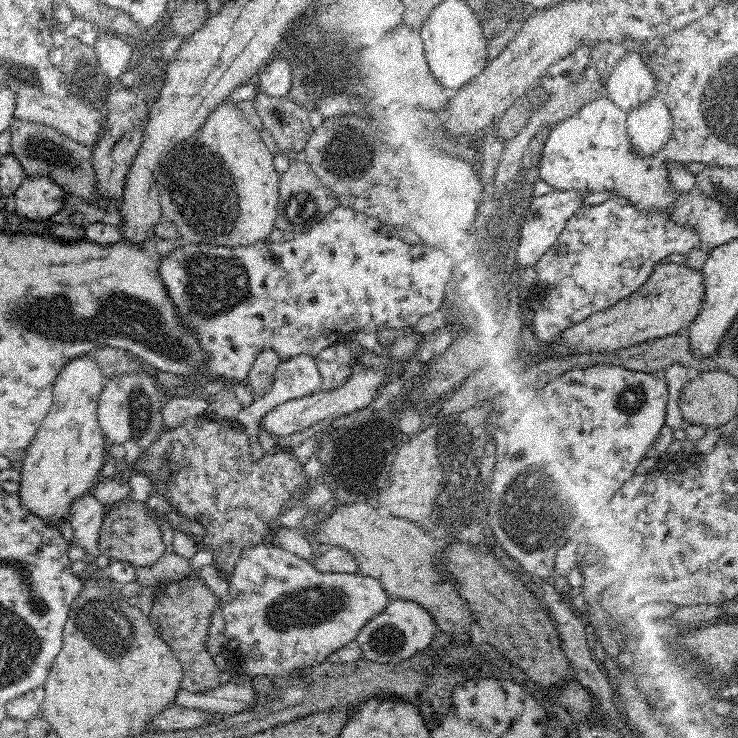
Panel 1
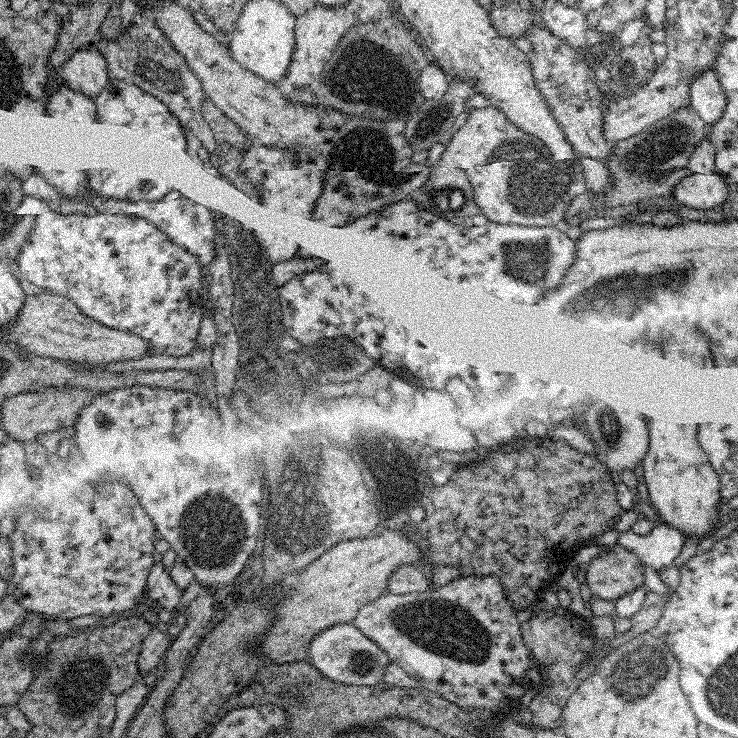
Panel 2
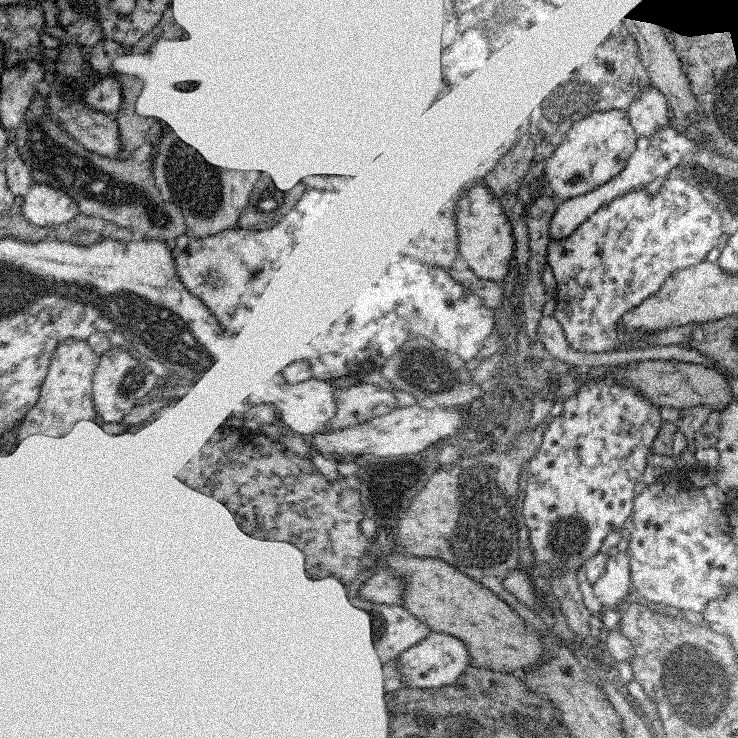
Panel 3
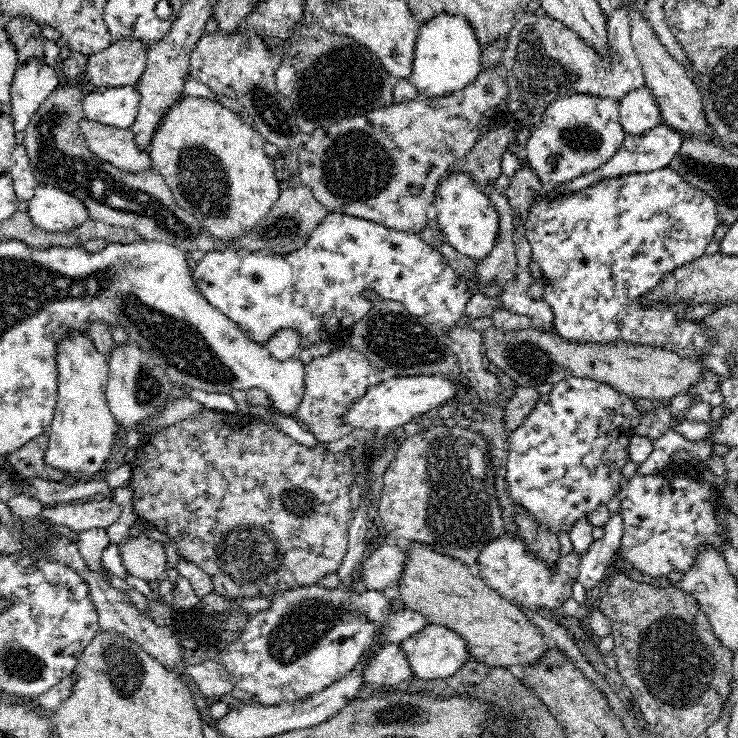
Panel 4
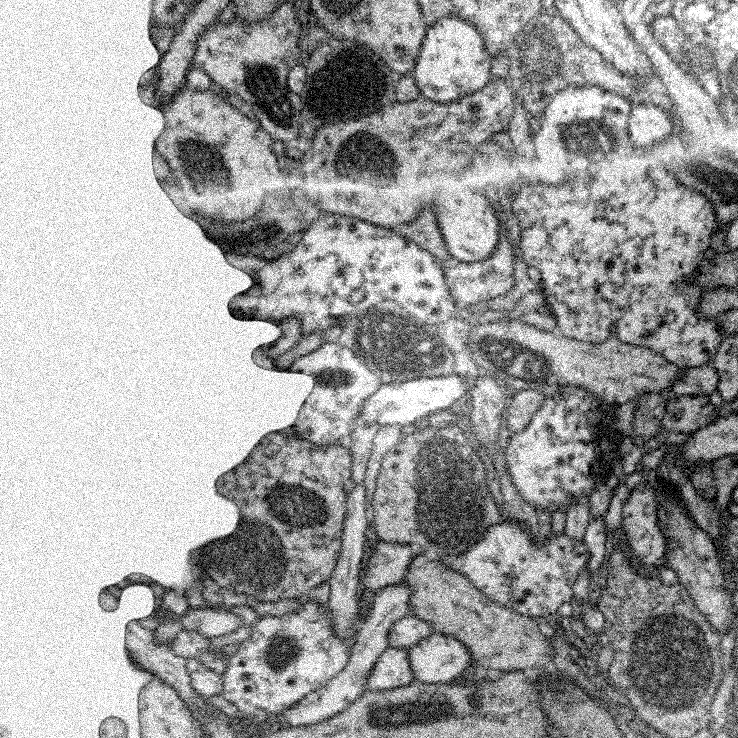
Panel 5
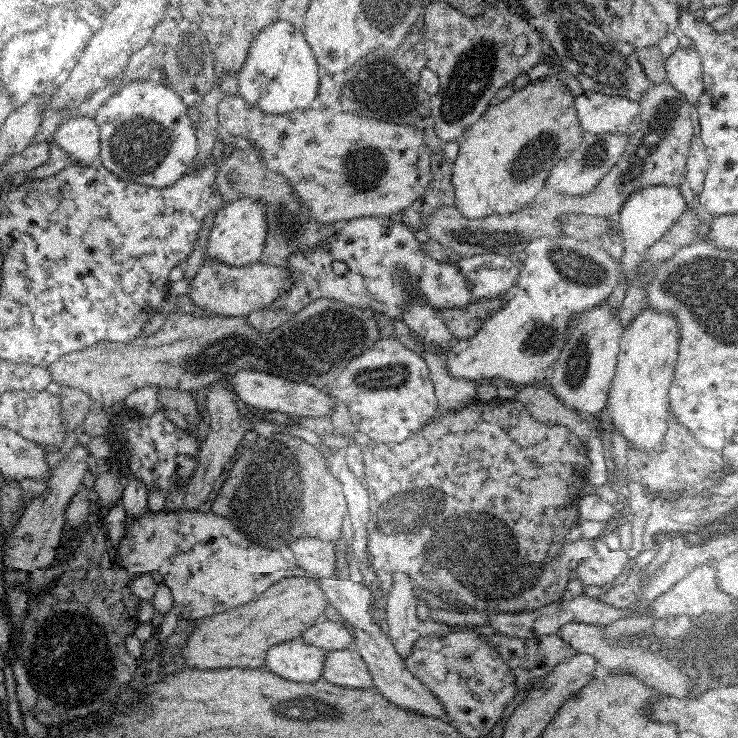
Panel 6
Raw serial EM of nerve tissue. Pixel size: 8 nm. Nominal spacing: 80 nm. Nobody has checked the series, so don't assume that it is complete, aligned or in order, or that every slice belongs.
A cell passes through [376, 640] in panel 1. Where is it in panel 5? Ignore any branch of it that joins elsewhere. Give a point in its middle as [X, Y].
[438, 659]

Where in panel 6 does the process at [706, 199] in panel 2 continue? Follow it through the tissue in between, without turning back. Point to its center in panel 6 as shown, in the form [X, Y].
[647, 215]

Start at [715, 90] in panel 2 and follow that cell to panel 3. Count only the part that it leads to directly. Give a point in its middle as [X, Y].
[18, 86]

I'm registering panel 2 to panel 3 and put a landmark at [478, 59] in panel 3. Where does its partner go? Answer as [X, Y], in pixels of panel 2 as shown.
[213, 80]

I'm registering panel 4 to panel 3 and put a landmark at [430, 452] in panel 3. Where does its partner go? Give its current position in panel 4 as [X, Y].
[402, 422]

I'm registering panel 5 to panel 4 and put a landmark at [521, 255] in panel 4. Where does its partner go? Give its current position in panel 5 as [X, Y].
[514, 256]

